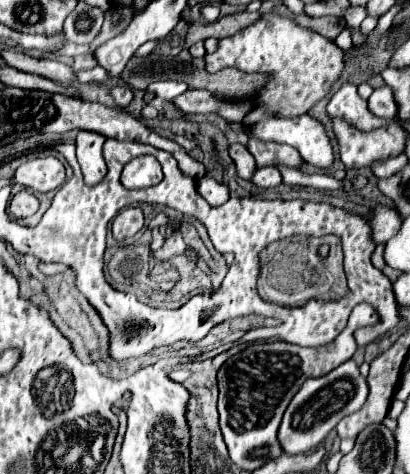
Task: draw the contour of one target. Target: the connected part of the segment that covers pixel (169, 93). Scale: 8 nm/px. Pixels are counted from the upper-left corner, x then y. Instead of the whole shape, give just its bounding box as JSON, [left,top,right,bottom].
[147,80,187,100]

